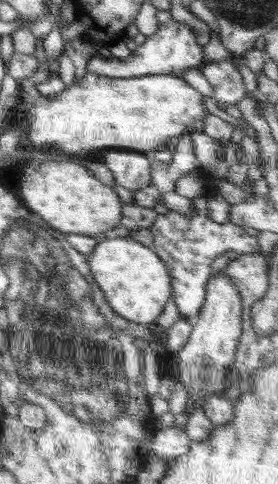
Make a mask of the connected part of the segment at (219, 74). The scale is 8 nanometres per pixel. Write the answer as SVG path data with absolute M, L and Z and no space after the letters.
M229 58L217 63L206 62L201 70L213 87L212 98L217 101L217 107L221 110L230 105L237 105L248 94L240 71L235 69Z

